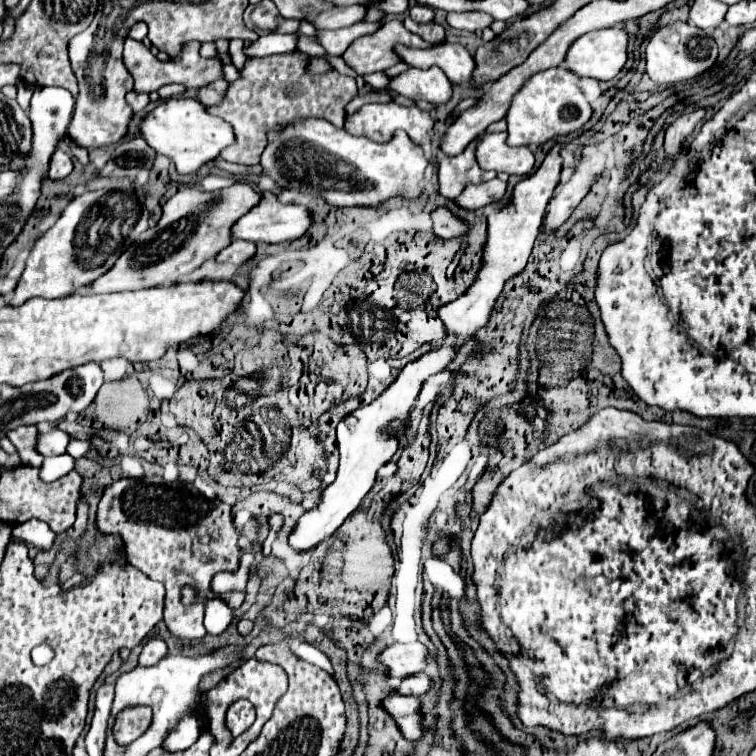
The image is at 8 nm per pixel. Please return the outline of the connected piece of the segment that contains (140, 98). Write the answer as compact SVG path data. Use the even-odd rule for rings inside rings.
M130 91L130 93L126 95L126 101L128 101L128 105L132 107L132 111L134 111L134 113L142 111L142 109L150 103L150 99L148 99L148 95L146 95L146 93L134 93L134 91Z

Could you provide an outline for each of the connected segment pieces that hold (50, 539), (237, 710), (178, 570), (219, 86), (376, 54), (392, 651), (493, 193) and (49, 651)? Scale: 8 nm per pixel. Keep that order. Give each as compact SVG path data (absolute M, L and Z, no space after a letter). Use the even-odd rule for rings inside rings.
M30 519L26 523L14 525L12 537L28 545L34 545L38 549L50 549L56 541L56 533L44 521L38 521L38 519Z
M250 701L230 705L226 715L224 715L226 727L236 729L236 731L246 731L254 723L254 719L256 719L256 711L254 711L254 705Z
M122 477L118 481L114 481L112 485L106 485L104 487L104 493L102 493L102 501L98 503L98 529L103 534L118 533L122 535L122 541L125 545L126 555L128 555L128 563L134 565L136 569L140 569L144 575L152 577L154 581L160 581L164 583L166 587L166 607L164 607L164 623L168 627L168 631L178 637L178 639L204 639L206 637L206 629L202 625L204 621L204 609L202 607L184 607L182 601L180 601L180 589L190 583L190 585L196 585L200 591L204 591L204 595L210 595L210 579L214 573L218 571L236 571L238 565L240 565L240 547L238 547L238 531L236 531L236 525L234 525L234 515L232 515L232 507L228 503L222 503L220 499L208 499L204 497L198 489L194 489L190 483L172 483L172 485L164 485L162 477L154 477L152 481L146 481L146 479L132 479L132 477Z
M220 79L220 81L214 81L212 85L206 85L204 89L198 91L198 101L204 103L204 105L218 105L220 101L224 101L224 93L228 91L228 81L226 79Z
M392 19L382 23L382 27L372 33L358 37L342 55L348 67L352 67L358 75L370 75L376 71L386 71L388 67L400 63L400 55L396 53L396 45L416 47L416 49L430 49L436 47L426 43L418 35L404 29L400 19Z
M394 643L386 647L380 661L388 667L388 675L396 679L406 679L412 673L420 673L428 665L428 647L422 643Z
M492 179L486 183L478 183L478 185L468 185L468 189L464 189L460 201L456 201L460 207L476 211L482 209L490 203L496 203L504 197L506 193L506 183L502 183L500 179Z
M41 644L36 646L32 650L31 655L32 655L33 662L36 665L42 666L49 663L53 659L55 653L50 645Z

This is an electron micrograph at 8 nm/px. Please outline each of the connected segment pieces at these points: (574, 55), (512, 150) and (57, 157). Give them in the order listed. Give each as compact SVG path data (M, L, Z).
M624 25L586 33L574 41L566 57L566 67L580 77L594 77L598 81L614 79L628 61L628 31Z
M506 131L486 135L476 149L478 165L508 175L528 175L534 167L534 153L528 147L510 147L506 139Z
M58 149L58 151L52 155L48 177L50 177L50 179L62 179L62 177L66 177L70 171L72 171L72 159L70 159L70 155Z

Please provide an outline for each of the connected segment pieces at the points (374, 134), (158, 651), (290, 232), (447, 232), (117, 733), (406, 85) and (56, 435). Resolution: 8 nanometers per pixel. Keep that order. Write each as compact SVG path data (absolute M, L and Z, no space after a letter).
M394 101L390 103L370 103L370 105L364 105L360 111L356 111L354 115L348 115L346 117L346 125L344 129L352 135L362 135L362 137L368 137L372 141L378 141L378 143L386 143L394 137L394 133L398 129L406 131L410 135L410 139L416 143L416 145L428 145L432 143L432 131L434 131L434 123L436 119L428 113L428 111L420 111L418 107L402 107Z
M152 637L152 639L144 645L144 649L142 649L138 665L142 665L142 667L156 665L156 663L158 663L160 659L164 659L166 655L168 655L168 645L166 645L162 639Z
M264 193L262 201L250 209L244 217L240 217L232 229L234 239L246 239L246 241L264 241L264 243L284 243L284 241L296 241L302 237L310 225L314 223L314 215L308 207L304 205L290 205L290 203L280 203L276 195Z
M440 207L434 211L434 233L442 239L454 239L454 237L462 237L470 231L468 223L464 219L460 219L458 215L454 215L448 207Z
M146 705L126 707L116 715L114 723L114 737L118 743L128 745L134 739L138 739L146 729L152 725L152 709Z
M408 69L392 77L390 87L408 99L424 99L434 105L444 105L452 99L452 83L442 69Z
M54 429L50 433L40 433L38 437L38 451L42 455L60 455L66 453L66 447L70 443L70 435L66 431Z

